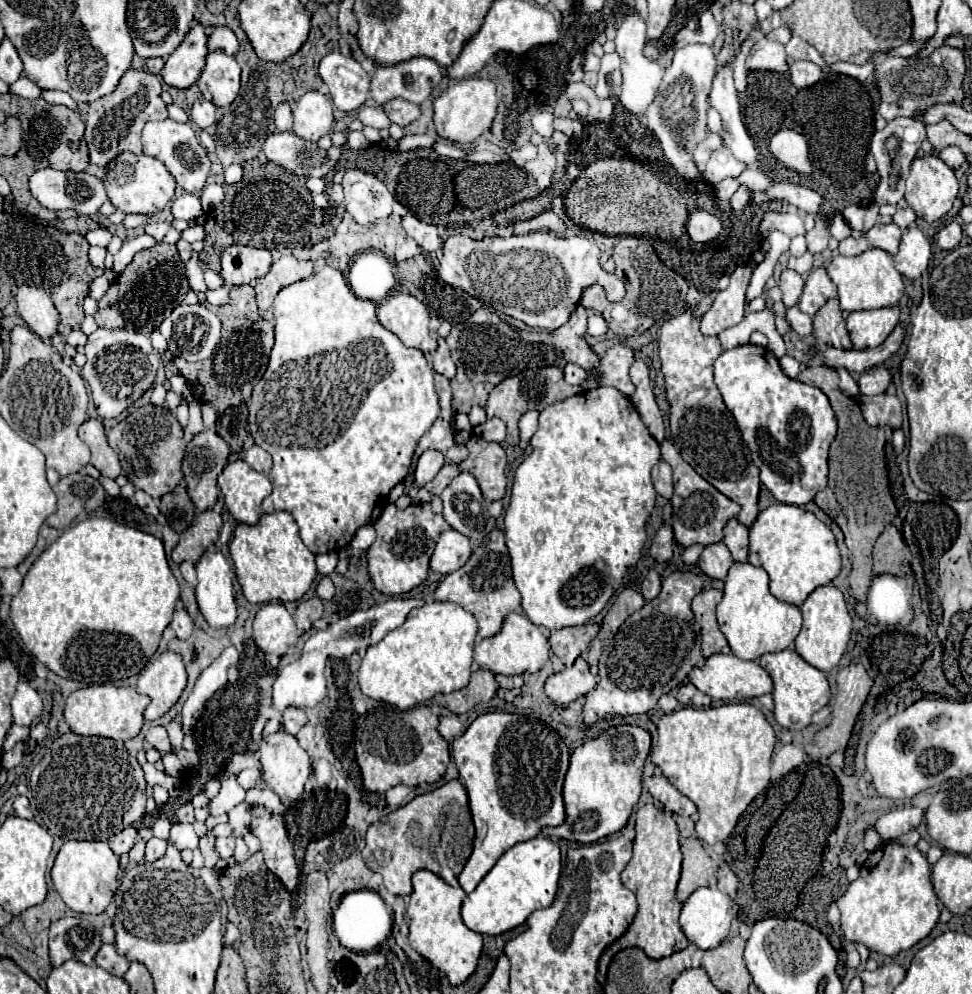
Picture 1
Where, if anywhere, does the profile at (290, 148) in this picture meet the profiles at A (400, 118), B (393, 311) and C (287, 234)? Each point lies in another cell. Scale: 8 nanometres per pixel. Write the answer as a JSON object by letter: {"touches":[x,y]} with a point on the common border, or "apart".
{"A":"apart","B":"apart","C":{"touches":[287,169]}}

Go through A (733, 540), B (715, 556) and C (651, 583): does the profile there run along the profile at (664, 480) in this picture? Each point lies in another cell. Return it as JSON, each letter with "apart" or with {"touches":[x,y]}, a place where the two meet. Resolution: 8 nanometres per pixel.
{"A":"apart","B":"apart","C":"apart"}

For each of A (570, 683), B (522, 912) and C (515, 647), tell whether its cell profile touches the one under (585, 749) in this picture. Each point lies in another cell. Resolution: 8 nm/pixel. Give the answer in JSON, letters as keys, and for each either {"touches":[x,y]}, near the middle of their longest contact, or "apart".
{"A":"apart","B":{"touches":[549,837]},"C":"apart"}

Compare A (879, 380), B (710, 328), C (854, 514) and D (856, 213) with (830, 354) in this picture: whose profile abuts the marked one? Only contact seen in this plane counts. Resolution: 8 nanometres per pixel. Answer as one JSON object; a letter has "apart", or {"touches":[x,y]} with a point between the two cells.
{"A":{"touches":[871,367]},"B":"apart","C":{"touches":[829,367]},"D":"apart"}

